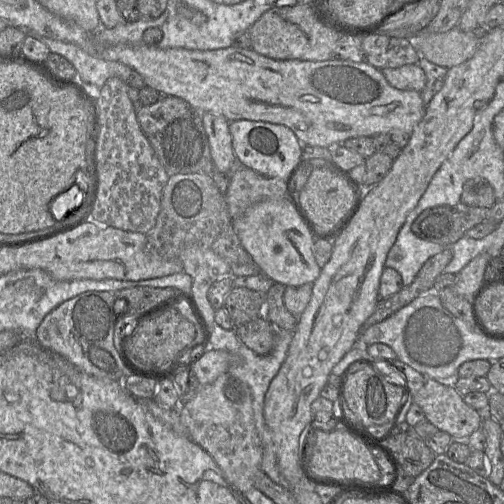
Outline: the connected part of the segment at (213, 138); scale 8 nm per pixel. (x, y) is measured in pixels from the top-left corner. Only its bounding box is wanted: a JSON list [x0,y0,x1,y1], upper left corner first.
[202,112,236,172]

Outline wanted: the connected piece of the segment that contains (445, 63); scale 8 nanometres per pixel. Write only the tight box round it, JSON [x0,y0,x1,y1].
[409,27,479,69]

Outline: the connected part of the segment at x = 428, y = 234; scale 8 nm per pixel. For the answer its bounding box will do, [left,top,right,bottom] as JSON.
[411,203,488,247]

